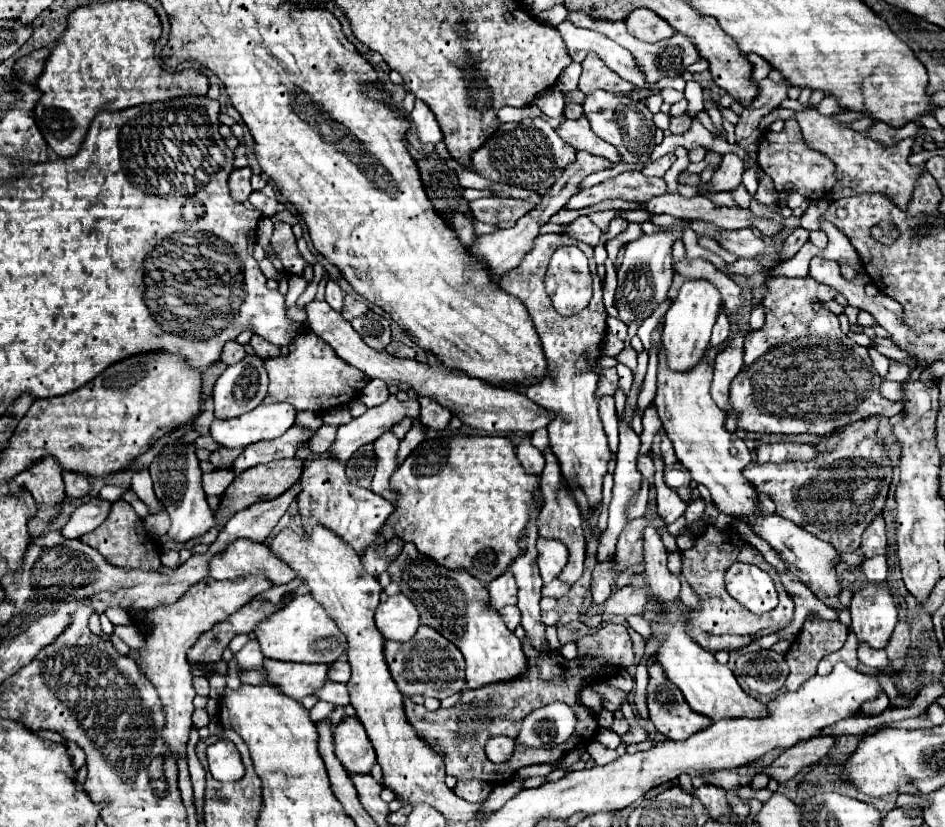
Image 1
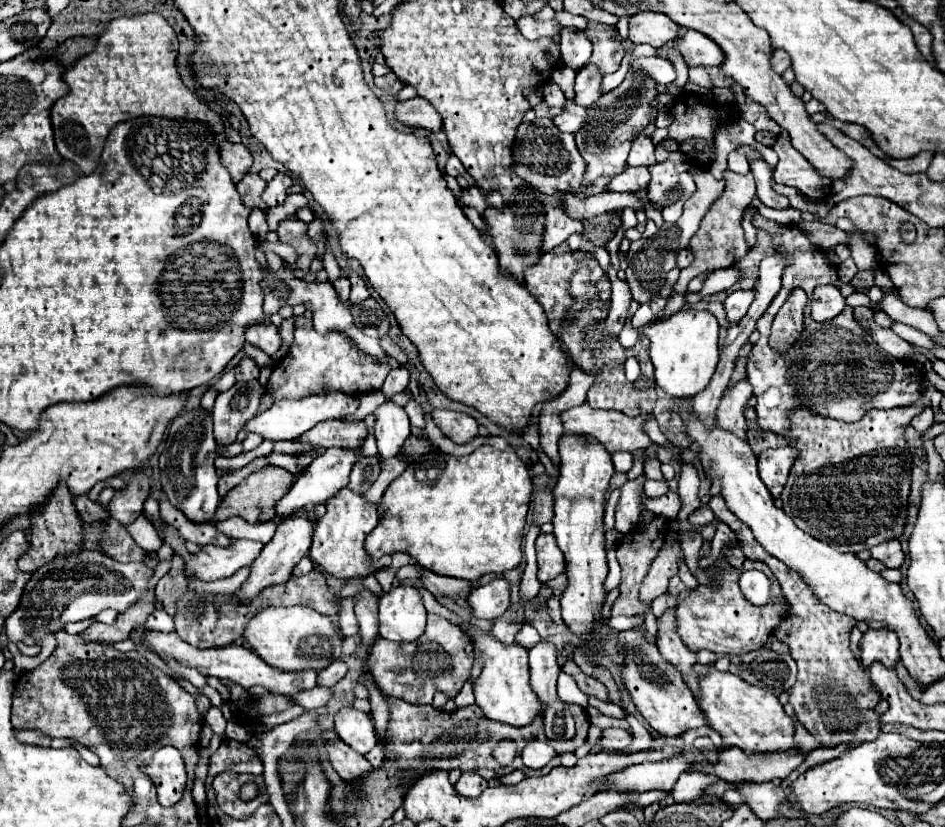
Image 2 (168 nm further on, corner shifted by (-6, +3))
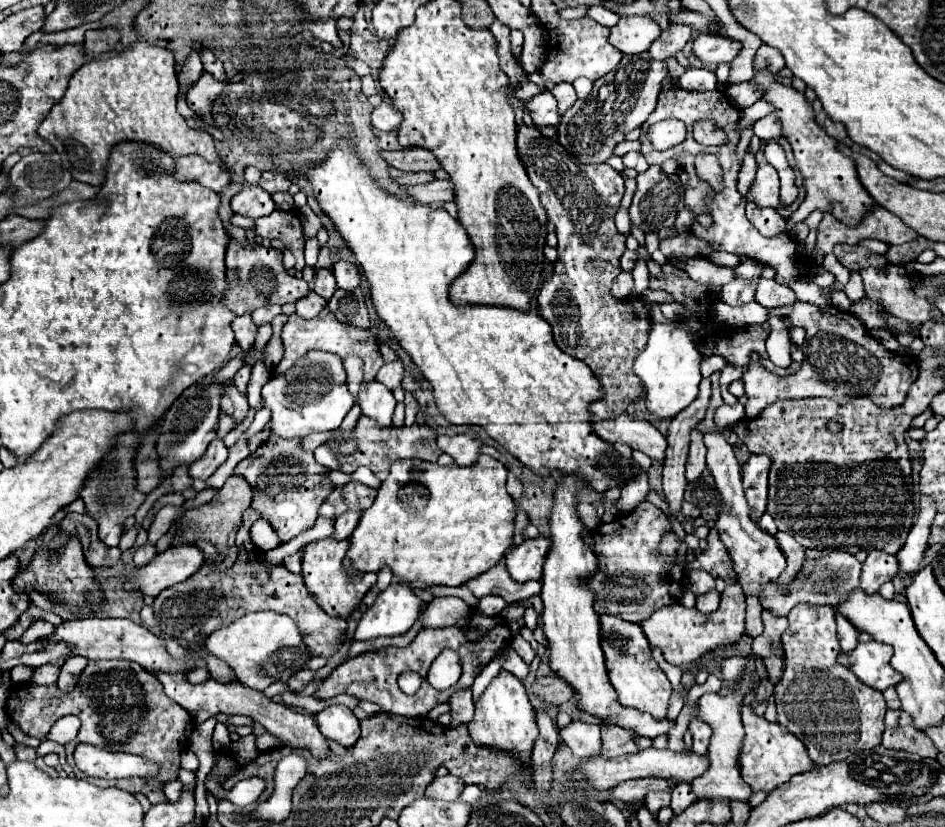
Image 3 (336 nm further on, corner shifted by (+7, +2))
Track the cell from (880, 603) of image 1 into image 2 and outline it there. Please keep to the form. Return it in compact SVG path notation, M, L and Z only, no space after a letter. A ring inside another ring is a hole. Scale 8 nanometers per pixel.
M869 627L861 639L861 663L869 667L873 661L881 661L885 667L895 667L899 659L899 639L891 629Z

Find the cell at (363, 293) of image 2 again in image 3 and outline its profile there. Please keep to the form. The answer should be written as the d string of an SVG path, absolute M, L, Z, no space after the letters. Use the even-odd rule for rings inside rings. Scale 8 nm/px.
M338 260L334 264L334 276L338 280L338 288L342 290L354 290L360 284L358 266L352 260Z

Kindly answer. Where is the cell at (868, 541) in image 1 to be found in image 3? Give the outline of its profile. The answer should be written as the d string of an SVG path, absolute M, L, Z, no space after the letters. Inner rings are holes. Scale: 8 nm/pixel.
M872 550L872 552L868 552L868 558L862 564L860 588L864 592L878 592L878 588L884 582L892 580L896 574L898 574L896 558L882 550Z

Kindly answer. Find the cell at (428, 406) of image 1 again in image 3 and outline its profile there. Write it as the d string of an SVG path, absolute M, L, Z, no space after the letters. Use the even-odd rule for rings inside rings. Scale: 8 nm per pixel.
M460 434L460 436L438 436L438 446L442 452L454 458L458 466L472 466L478 462L482 440L474 434Z

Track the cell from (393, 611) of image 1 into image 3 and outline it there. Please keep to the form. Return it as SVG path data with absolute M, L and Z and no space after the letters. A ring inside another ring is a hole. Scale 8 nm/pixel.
M390 584L374 602L372 608L368 608L356 628L354 638L356 640L370 640L370 638L380 638L380 636L398 636L404 634L412 628L412 624L416 622L418 614L420 614L420 606L422 600L414 594L412 588L404 586L404 584Z

